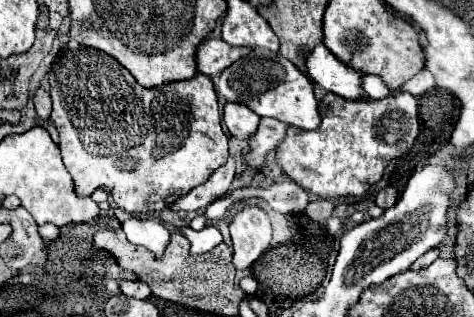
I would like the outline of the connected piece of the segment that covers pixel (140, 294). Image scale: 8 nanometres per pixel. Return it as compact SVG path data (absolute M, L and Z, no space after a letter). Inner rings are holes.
M140 280L120 282L120 290L122 290L122 294L132 296L132 298L140 298L140 300L150 298L150 288L148 288L144 282L140 282Z

